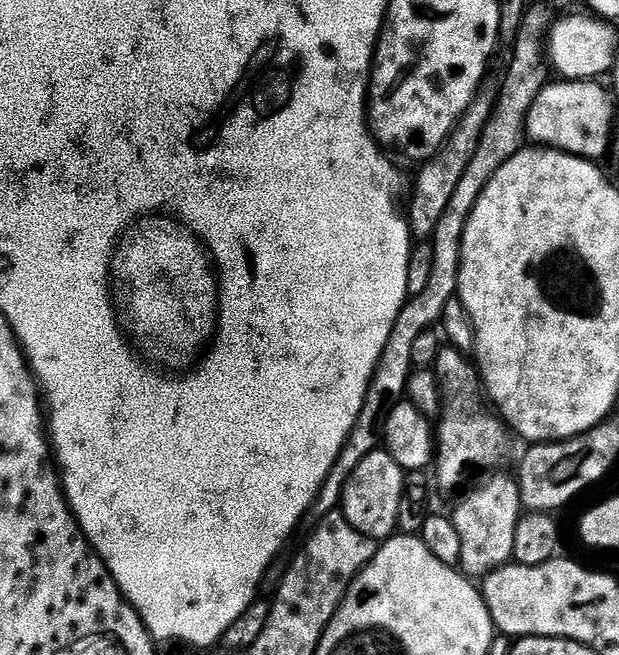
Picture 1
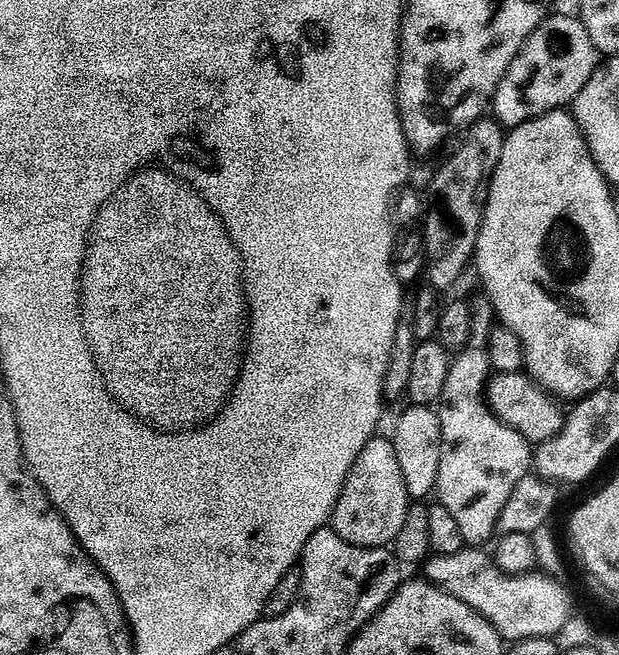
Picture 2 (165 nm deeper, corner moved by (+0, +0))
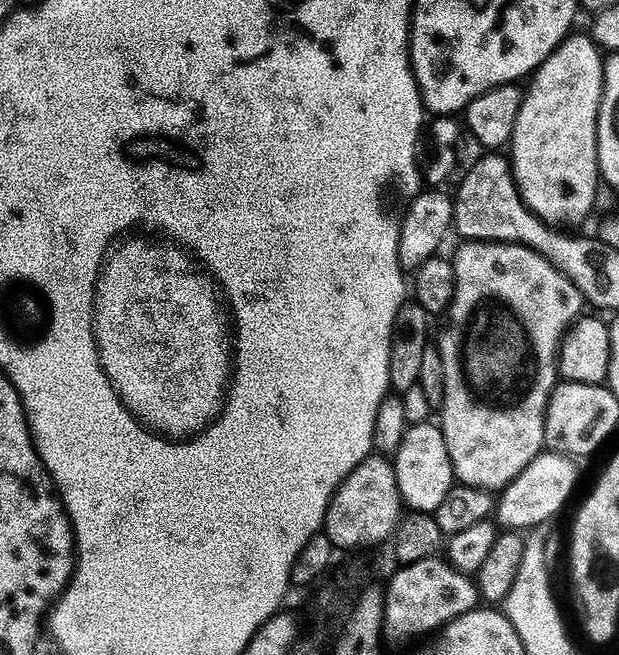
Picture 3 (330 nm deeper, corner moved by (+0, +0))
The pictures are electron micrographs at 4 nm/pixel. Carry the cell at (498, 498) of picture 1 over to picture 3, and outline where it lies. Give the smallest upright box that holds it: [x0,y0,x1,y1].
[438,242,586,494]

